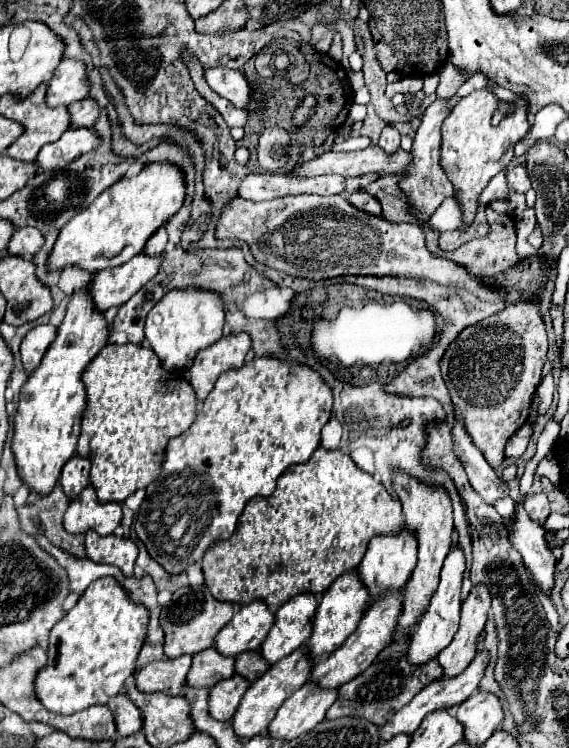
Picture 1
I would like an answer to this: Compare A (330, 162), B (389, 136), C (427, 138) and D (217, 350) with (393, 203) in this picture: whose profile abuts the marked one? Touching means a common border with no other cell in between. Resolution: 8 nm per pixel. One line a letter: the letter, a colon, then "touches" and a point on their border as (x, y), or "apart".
A: touches (391, 173)
B: apart
C: touches (404, 195)
D: apart

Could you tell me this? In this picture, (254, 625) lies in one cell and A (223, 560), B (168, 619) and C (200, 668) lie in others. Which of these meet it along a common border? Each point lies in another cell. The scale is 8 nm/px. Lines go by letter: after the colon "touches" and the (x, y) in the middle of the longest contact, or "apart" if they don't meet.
A: touches (255, 602)
B: touches (224, 626)
C: touches (222, 654)

